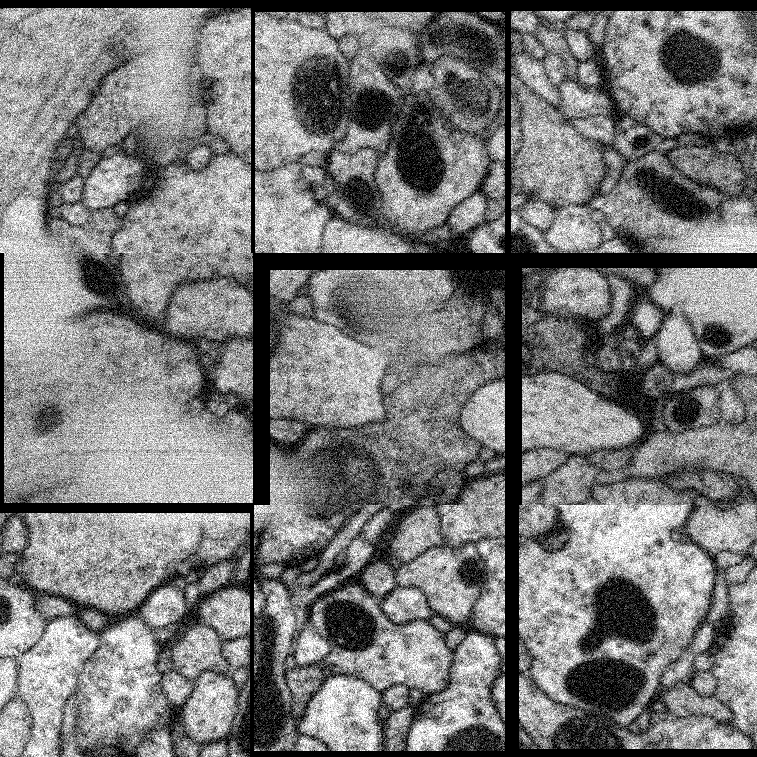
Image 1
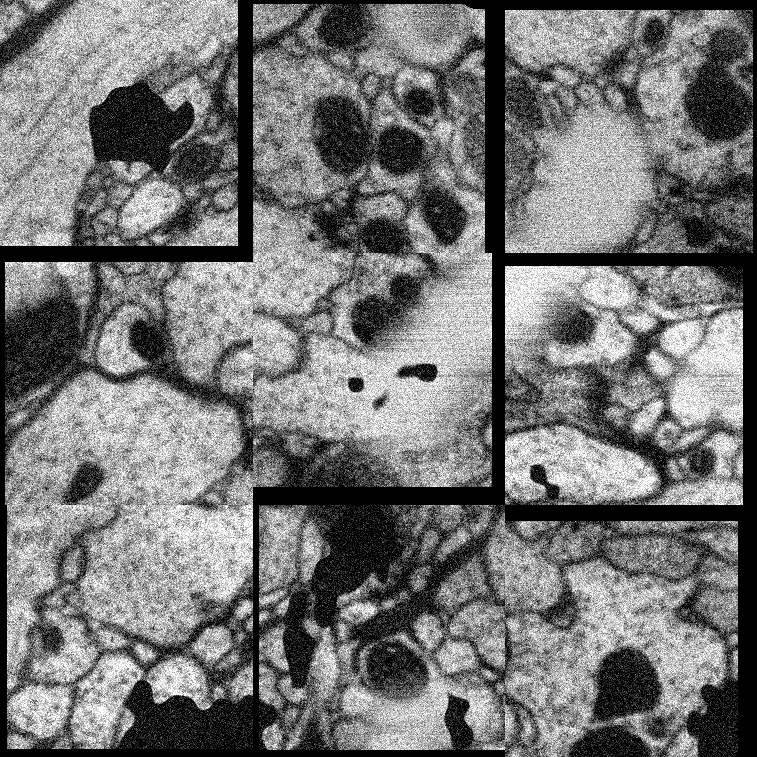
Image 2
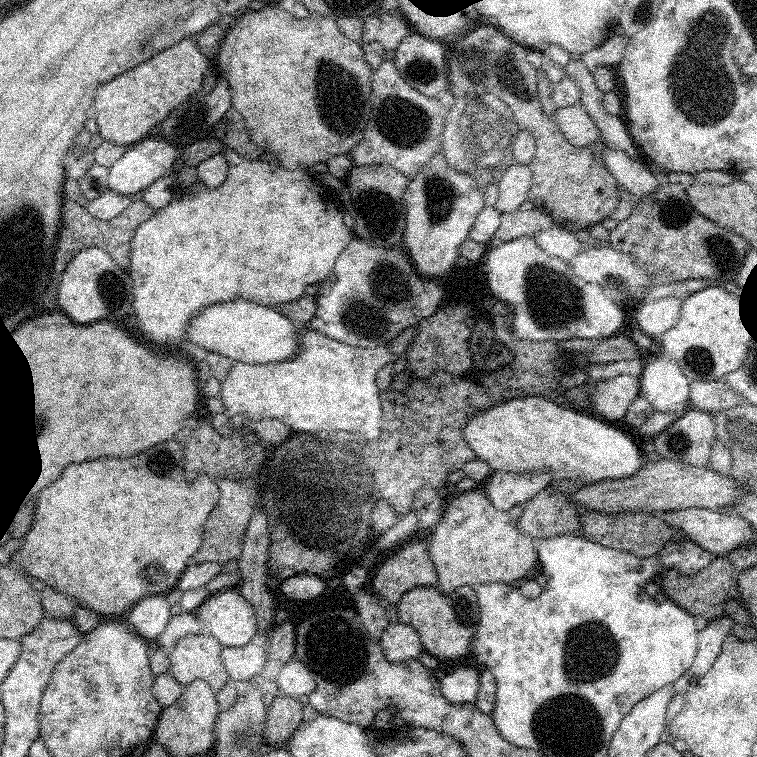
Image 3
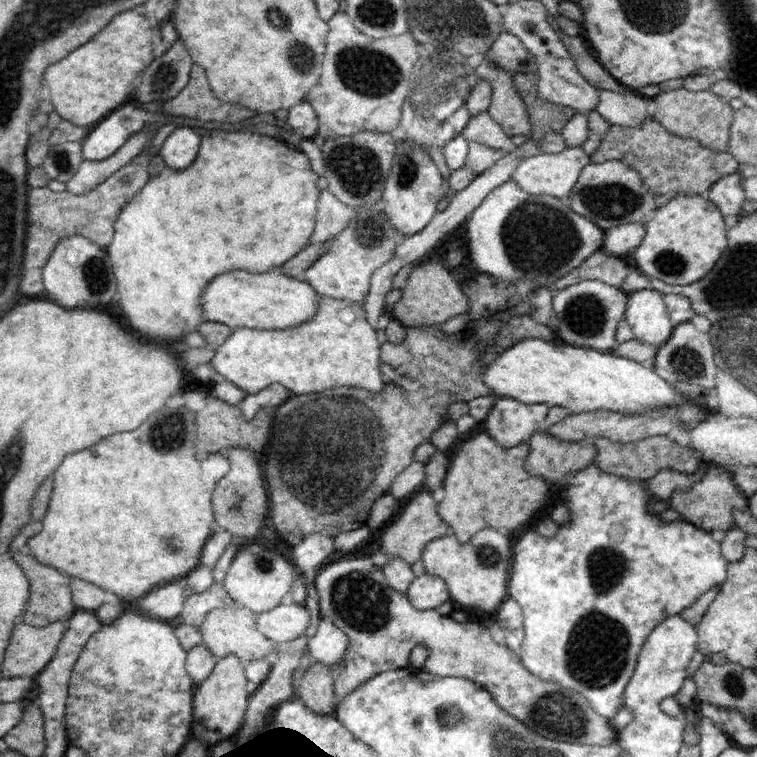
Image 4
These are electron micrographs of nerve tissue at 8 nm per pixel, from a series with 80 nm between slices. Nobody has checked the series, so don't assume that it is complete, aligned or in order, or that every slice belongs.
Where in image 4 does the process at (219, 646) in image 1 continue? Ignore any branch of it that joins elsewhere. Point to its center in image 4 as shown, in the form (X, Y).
(230, 632)

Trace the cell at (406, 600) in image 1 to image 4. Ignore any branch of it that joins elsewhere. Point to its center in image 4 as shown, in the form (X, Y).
(428, 592)

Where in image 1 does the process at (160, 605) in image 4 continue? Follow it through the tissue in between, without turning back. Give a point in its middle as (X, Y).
(168, 607)

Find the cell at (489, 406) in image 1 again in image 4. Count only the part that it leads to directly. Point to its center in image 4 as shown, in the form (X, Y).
(538, 373)

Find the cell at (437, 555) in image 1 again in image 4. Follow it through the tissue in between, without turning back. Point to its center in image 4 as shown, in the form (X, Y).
(476, 573)

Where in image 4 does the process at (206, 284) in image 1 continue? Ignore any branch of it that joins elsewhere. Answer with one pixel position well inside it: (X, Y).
(265, 302)

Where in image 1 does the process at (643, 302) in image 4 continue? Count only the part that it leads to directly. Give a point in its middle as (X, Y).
(677, 349)

